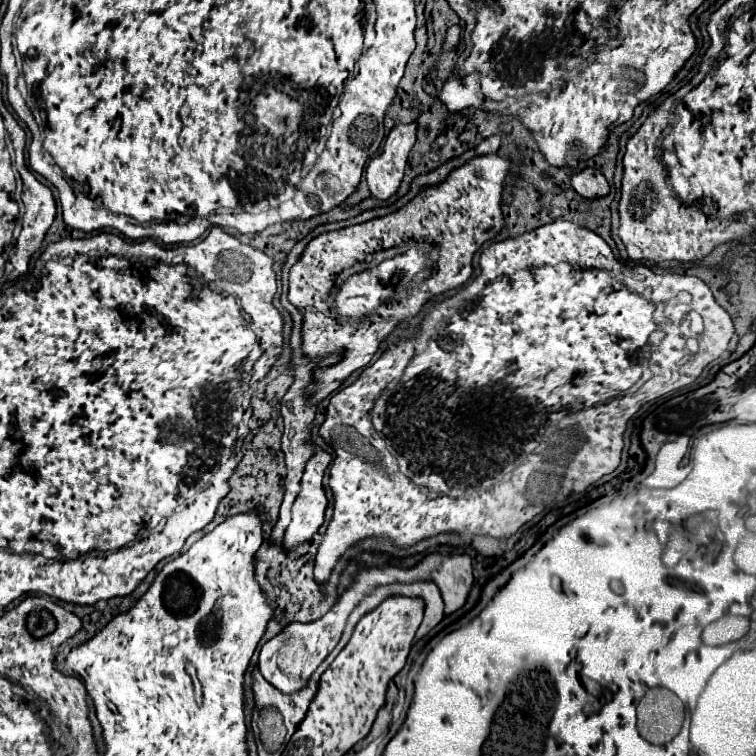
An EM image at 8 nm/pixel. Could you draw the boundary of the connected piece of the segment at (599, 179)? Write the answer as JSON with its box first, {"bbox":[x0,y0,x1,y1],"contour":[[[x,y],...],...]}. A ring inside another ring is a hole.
{"bbox":[570,168,610,198],"contour":[[[584,168],[580,172],[574,172],[570,178],[570,184],[584,198],[606,196],[610,190],[604,174],[600,170],[594,170],[594,168]]]}

